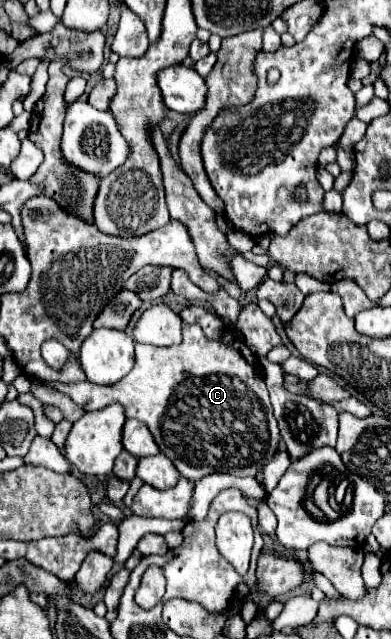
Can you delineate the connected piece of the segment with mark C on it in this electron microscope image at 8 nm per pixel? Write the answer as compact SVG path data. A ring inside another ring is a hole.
M196 323L184 325L182 337L182 343L172 347L136 343L136 363L128 377L122 377L116 385L92 385L90 381L82 381L78 385L42 383L28 377L23 371L21 375L33 384L46 385L64 394L68 393L68 397L76 401L76 405L80 405L84 411L96 411L106 405L120 403L124 407L124 415L142 421L150 429L160 451L174 463L178 473L190 481L198 481L208 473L254 477L272 459L280 443L280 431L272 413L268 389L256 367L256 357L246 357L242 353L242 343L230 333L225 333L216 340L206 339L200 325Z

